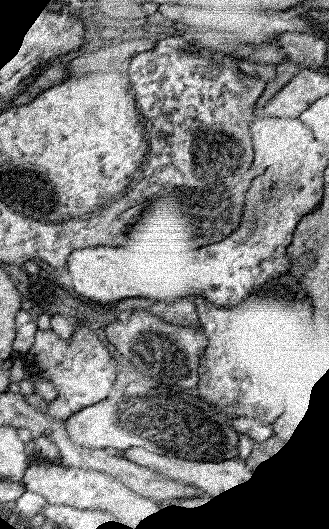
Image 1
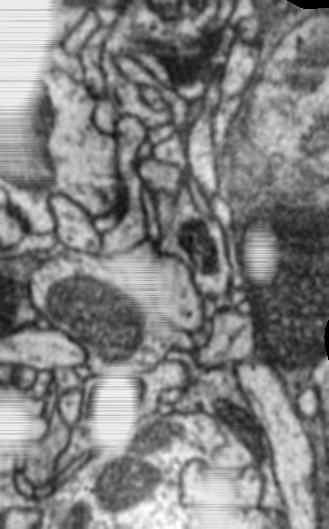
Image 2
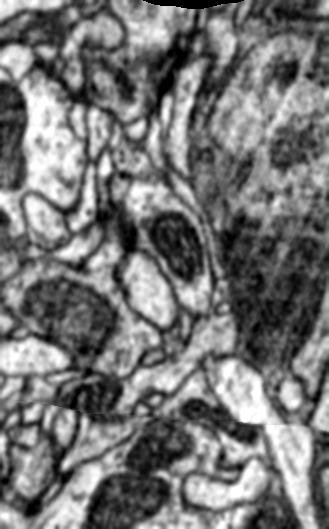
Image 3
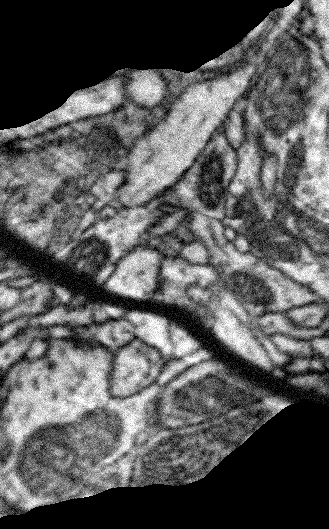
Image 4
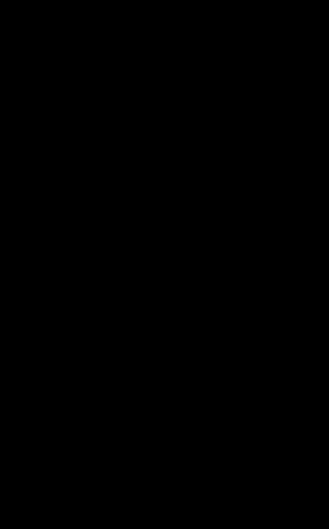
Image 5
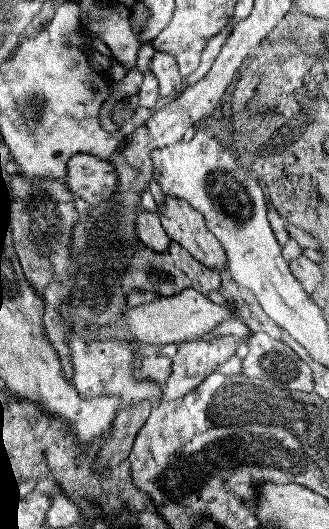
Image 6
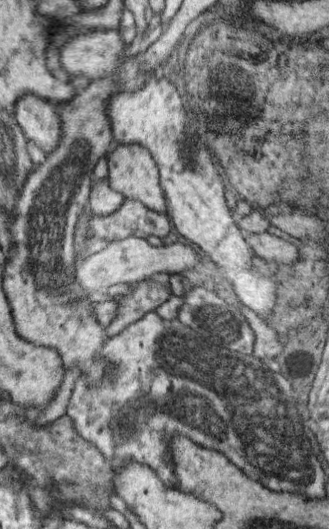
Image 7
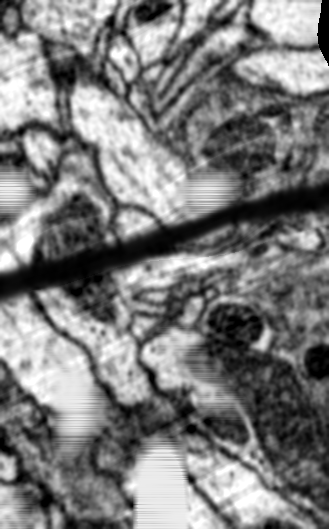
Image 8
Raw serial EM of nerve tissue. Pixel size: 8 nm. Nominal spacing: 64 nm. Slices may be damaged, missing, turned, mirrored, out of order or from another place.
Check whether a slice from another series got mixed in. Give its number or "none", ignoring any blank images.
1

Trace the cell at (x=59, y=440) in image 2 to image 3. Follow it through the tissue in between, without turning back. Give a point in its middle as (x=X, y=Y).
(x=32, y=471)

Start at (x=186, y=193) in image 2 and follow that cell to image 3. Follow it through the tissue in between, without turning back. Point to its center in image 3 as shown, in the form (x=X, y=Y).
(x=156, y=220)

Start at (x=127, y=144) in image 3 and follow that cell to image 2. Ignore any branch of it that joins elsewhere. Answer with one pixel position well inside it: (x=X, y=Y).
(x=159, y=176)

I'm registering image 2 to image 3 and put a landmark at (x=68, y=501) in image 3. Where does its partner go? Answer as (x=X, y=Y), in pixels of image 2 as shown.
(x=76, y=487)

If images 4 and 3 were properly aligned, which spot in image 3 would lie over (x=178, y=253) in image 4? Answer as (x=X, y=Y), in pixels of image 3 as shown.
(x=158, y=338)

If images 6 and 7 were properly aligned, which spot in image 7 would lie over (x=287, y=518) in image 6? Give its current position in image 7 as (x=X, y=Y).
(x=205, y=489)

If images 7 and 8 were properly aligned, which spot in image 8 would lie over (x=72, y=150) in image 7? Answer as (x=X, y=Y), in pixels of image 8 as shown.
(x=77, y=206)

